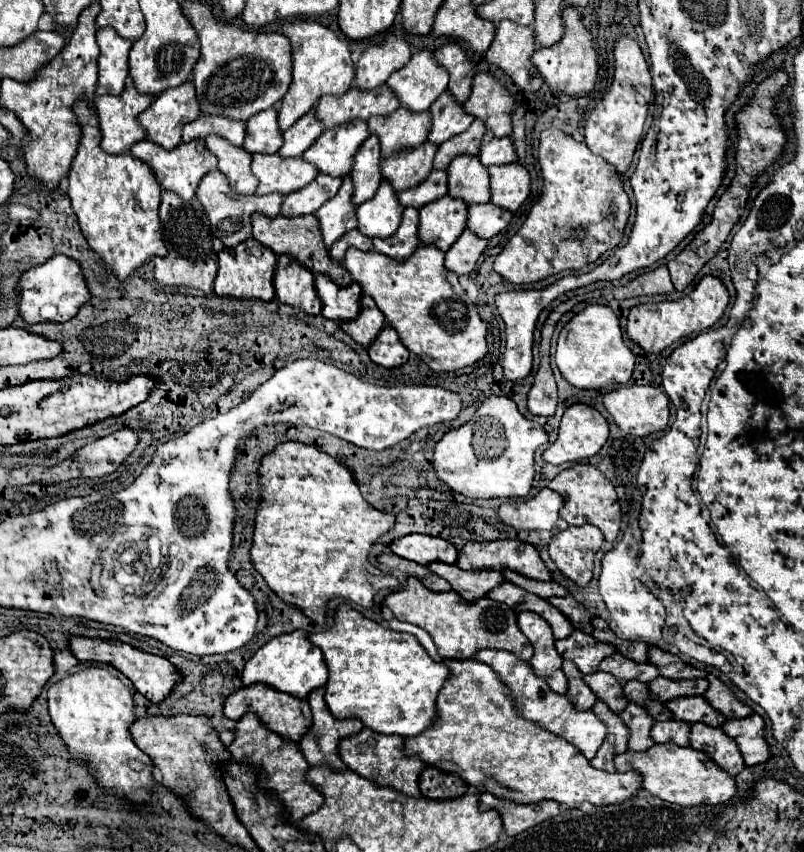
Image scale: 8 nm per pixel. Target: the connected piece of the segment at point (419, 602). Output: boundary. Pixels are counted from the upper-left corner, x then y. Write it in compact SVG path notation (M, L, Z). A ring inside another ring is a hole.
M408 577L406 589L394 591L386 597L386 605L396 619L418 625L428 631L436 643L438 653L444 659L470 659L480 649L504 649L514 653L522 661L530 661L532 645L526 635L518 629L516 613L512 613L504 603L494 603L488 597L482 597L472 603L464 603L454 591L434 593L426 589L416 577Z

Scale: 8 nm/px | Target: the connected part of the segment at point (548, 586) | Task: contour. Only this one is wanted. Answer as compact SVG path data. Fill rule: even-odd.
M502 571L504 573L504 579L506 581L510 581L510 583L514 583L514 585L518 585L518 587L522 587L522 589L526 589L528 593L534 593L534 595L538 595L538 597L542 597L542 599L548 599L548 597L552 597L552 595L566 595L568 591L564 589L564 587L560 587L558 583L554 583L554 581L534 581L534 579L524 579L524 575L516 575L514 571Z

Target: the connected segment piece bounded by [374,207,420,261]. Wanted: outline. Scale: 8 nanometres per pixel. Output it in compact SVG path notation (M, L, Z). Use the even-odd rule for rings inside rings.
M416 207L404 209L402 223L392 237L374 239L374 249L378 253L390 255L392 259L398 259L398 261L410 257L418 245L420 245L420 241L418 241L418 209Z

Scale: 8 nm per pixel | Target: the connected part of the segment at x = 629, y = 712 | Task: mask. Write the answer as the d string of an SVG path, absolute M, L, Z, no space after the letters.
M628 703L624 711L618 713L620 719L624 721L624 725L630 731L630 739L628 739L628 749L632 751L646 751L654 745L652 737L650 737L650 727L654 723L654 719L642 711L642 707L636 707L634 703Z

